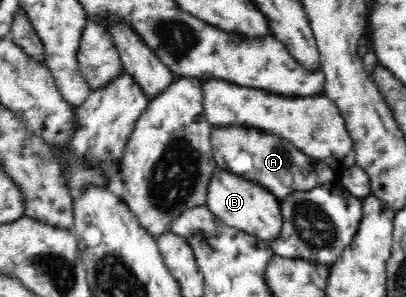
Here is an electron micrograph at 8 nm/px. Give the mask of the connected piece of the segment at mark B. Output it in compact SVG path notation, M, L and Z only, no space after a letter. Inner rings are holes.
M217 168L207 191L207 207L226 226L254 235L270 244L281 235L284 217L279 200L262 185Z

